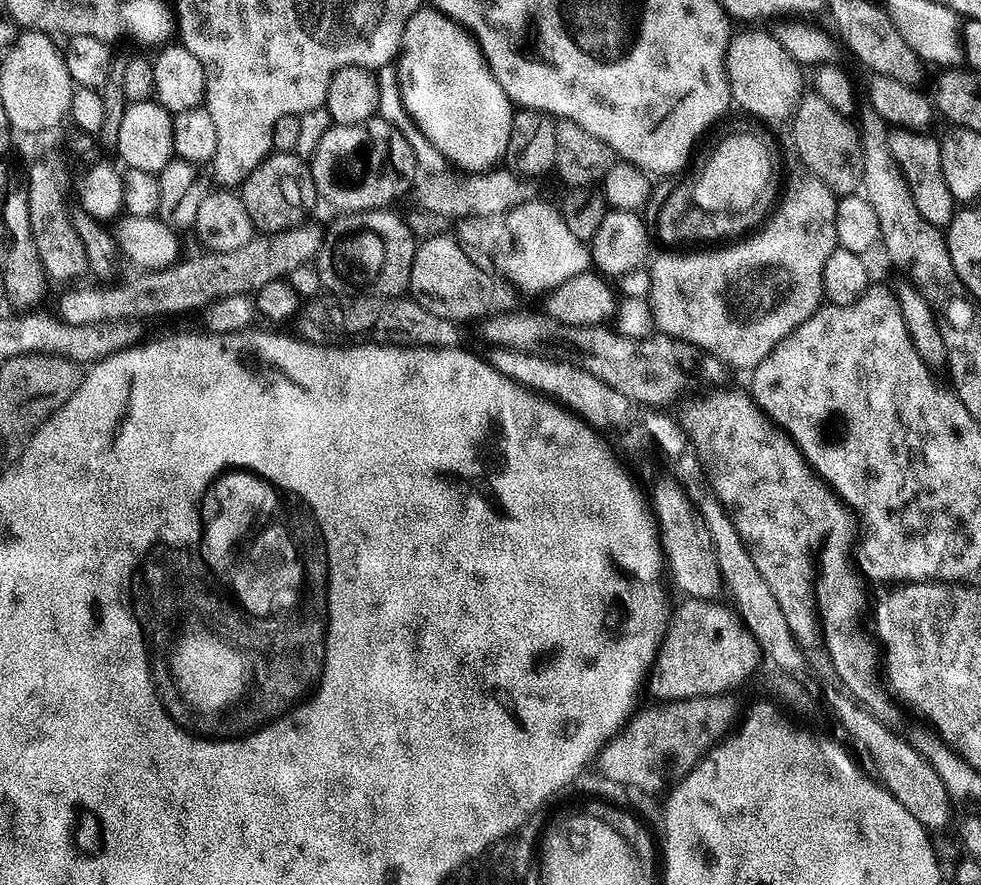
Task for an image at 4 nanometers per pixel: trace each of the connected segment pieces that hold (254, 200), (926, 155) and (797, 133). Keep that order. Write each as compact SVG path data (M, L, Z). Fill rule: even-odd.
M273 151L244 179L238 195L246 206L246 214L250 214L253 229L260 234L281 232L305 223L308 211L318 204L311 167L295 152Z
M893 127L888 134L888 145L890 154L894 154L894 162L898 162L906 178L906 186L910 186L910 198L914 198L918 214L922 214L922 218L926 218L926 222L930 222L935 228L944 230L958 211L958 201L950 194L950 186L946 186L946 177L942 174L940 140L927 136L926 133L928 132L915 127Z
M814 94L800 97L795 112L790 117L790 130L794 134L794 146L798 146L798 158L815 179L822 181L837 197L850 196L861 191L864 182L864 151L860 145L857 125L823 98Z

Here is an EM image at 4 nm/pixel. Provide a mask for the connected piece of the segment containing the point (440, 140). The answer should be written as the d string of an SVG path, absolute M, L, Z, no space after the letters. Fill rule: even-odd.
M422 6L406 22L400 54L395 61L396 80L400 83L400 100L416 128L449 160L453 169L464 174L483 174L499 165L504 158L506 142L510 142L510 126L514 115L512 99L498 86L498 78L490 70L480 43L468 29L445 12Z

